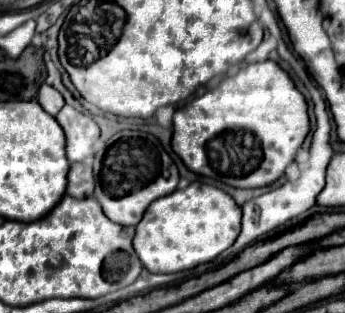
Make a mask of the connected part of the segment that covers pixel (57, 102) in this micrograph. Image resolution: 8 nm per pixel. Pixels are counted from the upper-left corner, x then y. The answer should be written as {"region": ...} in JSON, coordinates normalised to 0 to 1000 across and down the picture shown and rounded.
{"region":[[[133,262],[110,281],[110,332],[139,358],[139,364],[151,364],[151,371],[162,371],[162,358],[186,339],[186,313],[180,313],[180,300],[162,288],[162,281],[151,281],[151,275],[139,275]]]}

